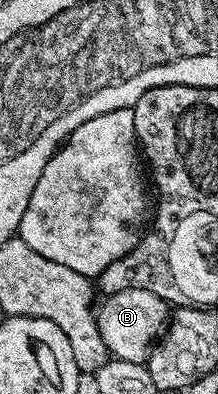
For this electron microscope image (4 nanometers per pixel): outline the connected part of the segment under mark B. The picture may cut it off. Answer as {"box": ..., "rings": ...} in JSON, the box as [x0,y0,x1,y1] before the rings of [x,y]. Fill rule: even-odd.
{"box":[95,289,170,364],"rings":[[[131,289],[107,294],[104,302],[95,306],[96,326],[102,335],[102,343],[115,360],[145,364],[154,342],[170,320],[170,306],[154,291]]]}

